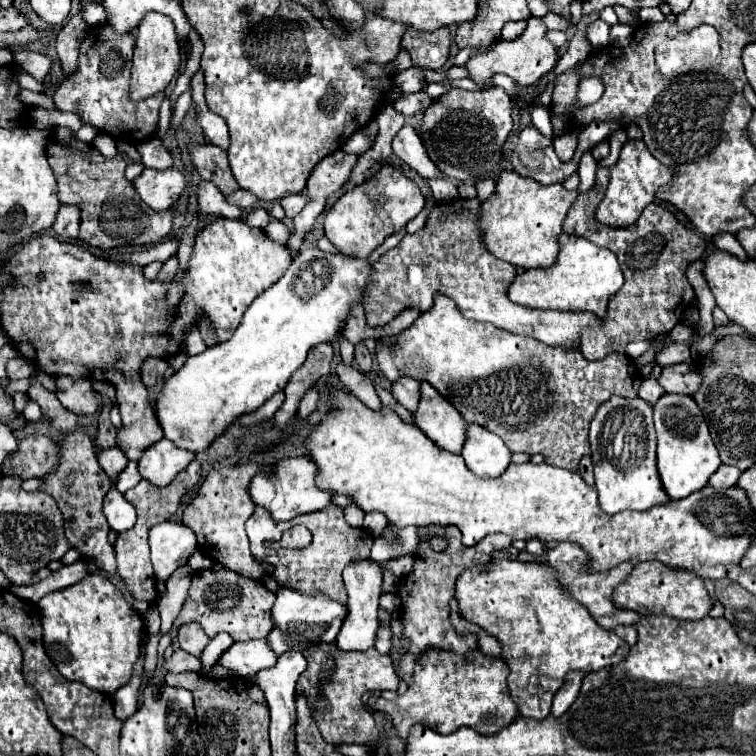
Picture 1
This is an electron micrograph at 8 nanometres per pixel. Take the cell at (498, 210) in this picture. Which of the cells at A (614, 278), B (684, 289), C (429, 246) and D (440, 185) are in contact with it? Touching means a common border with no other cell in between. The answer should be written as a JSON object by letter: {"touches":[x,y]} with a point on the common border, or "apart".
{"A":{"touches":[555,260]},"B":{"touches":[567,212]},"C":{"touches":[485,244]},"D":"apart"}

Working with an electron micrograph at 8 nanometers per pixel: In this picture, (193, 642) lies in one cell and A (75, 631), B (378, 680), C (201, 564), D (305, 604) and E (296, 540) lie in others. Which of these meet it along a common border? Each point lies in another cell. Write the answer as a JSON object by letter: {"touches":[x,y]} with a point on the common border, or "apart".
{"A":"apart","B":"apart","C":"apart","D":"apart","E":"apart"}

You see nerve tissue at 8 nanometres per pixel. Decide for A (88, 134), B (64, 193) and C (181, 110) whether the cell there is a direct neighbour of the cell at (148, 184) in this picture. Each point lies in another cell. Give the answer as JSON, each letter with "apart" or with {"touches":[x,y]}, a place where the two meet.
{"A":"apart","B":{"touches":[145,202]},"C":"apart"}

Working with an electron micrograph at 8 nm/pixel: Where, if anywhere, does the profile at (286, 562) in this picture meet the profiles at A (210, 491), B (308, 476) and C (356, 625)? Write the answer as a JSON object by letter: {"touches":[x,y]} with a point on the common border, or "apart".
{"A":{"touches":[248,537]},"B":{"touches":[294,517]},"C":{"touches":[342,576]}}

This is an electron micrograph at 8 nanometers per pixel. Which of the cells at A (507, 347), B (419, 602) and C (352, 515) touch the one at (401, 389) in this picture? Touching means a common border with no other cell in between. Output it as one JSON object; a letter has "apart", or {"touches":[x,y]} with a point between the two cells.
{"A":{"touches":[407,375]},"B":"apart","C":"apart"}

